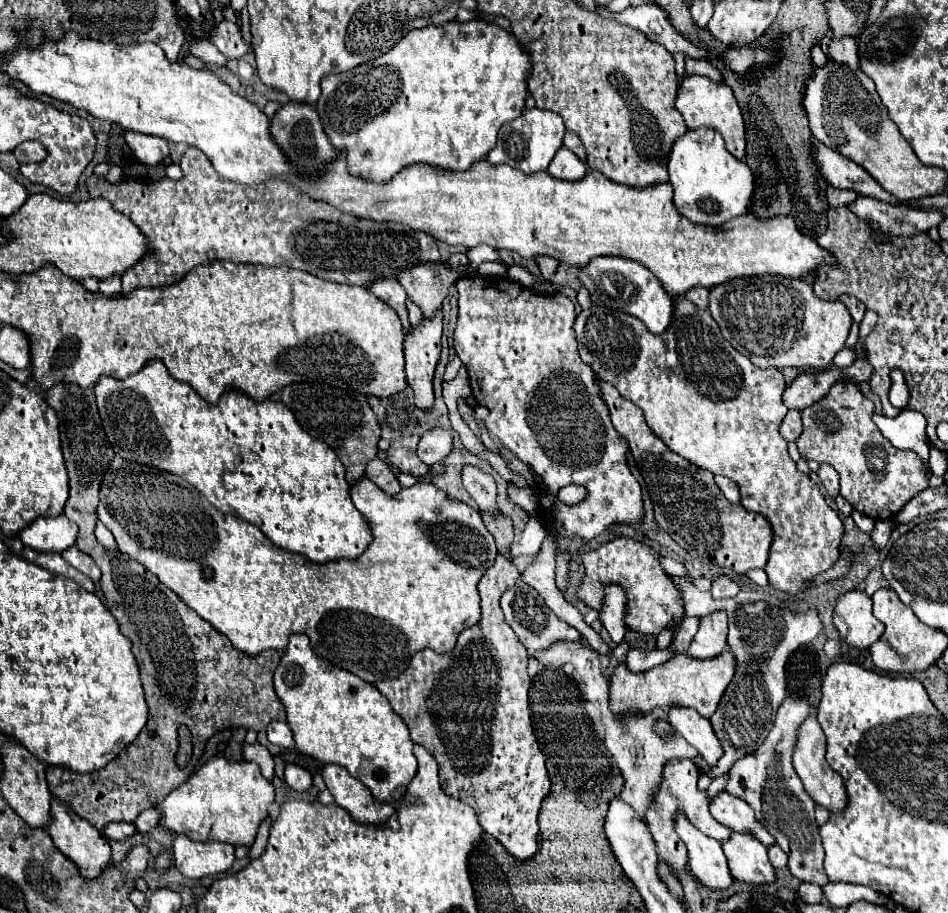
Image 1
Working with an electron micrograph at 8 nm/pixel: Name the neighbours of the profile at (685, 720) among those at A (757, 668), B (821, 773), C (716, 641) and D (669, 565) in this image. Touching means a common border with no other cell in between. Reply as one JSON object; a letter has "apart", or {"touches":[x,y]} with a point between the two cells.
{"A":{"touches":[721,746]},"B":"apart","C":"apart","D":"apart"}

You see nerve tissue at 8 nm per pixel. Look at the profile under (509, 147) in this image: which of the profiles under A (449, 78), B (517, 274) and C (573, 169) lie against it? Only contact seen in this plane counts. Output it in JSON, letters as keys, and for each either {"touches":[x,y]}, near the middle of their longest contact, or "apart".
{"A":{"touches":[500,128]},"B":"apart","C":{"touches":[553,157]}}

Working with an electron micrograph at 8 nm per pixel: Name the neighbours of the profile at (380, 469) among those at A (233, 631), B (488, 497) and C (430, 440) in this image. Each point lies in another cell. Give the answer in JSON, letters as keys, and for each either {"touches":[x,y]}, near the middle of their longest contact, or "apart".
{"A":{"touches":[380,487]},"B":"apart","C":"apart"}

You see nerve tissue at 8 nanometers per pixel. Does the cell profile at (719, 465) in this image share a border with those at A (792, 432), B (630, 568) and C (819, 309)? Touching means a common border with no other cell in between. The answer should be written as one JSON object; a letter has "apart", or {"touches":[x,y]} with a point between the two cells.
{"A":{"touches":[779,425]},"B":"apart","C":{"touches":[734,347]}}

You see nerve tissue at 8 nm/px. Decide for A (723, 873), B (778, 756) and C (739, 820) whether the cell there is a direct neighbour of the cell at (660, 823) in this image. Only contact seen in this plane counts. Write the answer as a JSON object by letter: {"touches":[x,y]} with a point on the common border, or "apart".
{"A":{"touches":[694,827]},"B":{"touches":[725,782]},"C":{"touches":[714,816]}}

